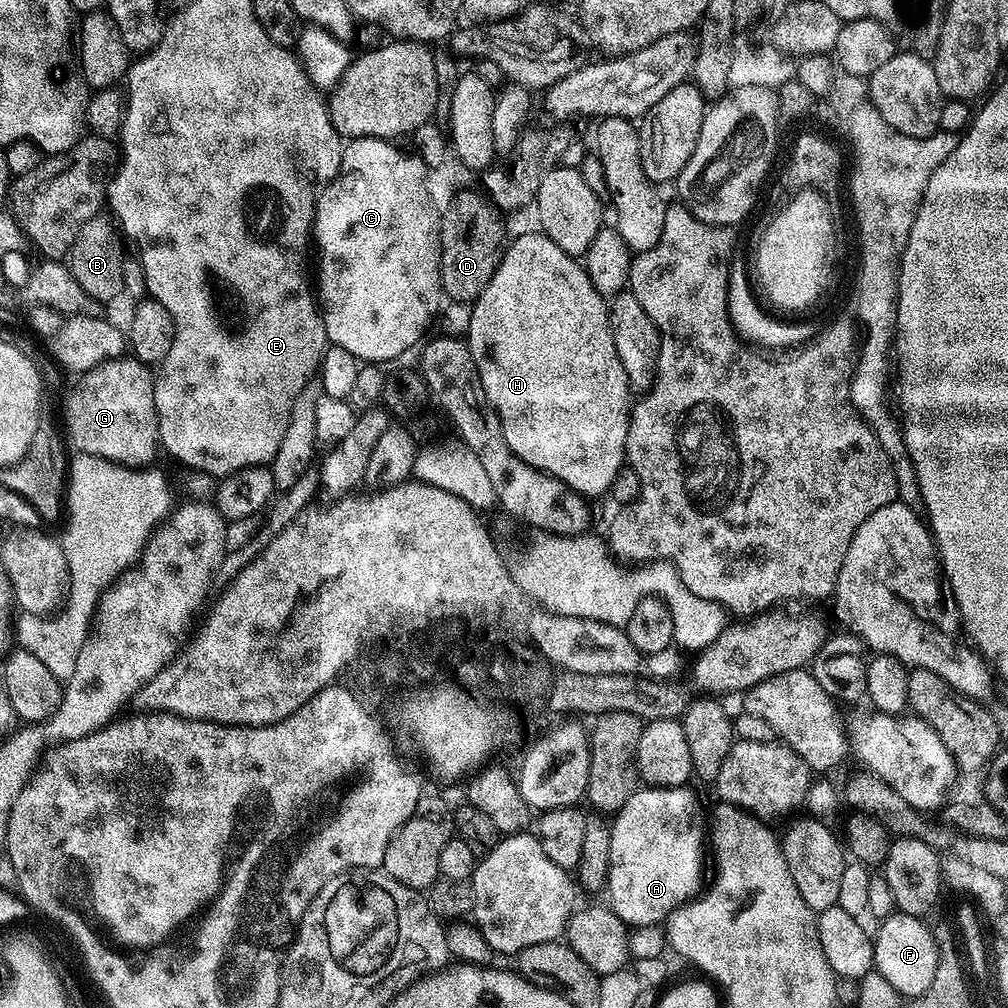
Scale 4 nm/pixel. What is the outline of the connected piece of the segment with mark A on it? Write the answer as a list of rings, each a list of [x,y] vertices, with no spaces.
[[[641,787],[611,821],[607,903],[633,929],[663,925],[674,909],[701,891],[700,851],[706,848],[706,828],[700,825],[700,804],[690,789]]]

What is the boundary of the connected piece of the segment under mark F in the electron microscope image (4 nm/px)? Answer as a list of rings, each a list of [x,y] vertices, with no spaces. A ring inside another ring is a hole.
[[[897,911],[879,921],[880,929],[874,932],[874,968],[875,971],[882,974],[882,978],[887,980],[894,986],[894,990],[898,990],[901,997],[911,998],[921,996],[926,990],[930,990],[930,982],[934,982],[934,974],[938,970],[938,962],[940,960],[940,947],[936,944],[936,937],[933,929],[924,925],[925,921],[918,916],[907,916],[902,911]]]

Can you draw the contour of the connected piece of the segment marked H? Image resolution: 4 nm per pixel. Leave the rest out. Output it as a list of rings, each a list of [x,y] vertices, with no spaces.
[[[539,230],[524,232],[516,241],[509,243],[504,249],[504,257],[490,282],[482,290],[482,294],[471,305],[470,326],[466,333],[466,343],[474,358],[474,366],[480,375],[482,386],[486,390],[486,398],[502,422],[502,434],[506,434],[506,446],[514,450],[522,462],[534,466],[538,471],[560,480],[565,487],[584,498],[604,496],[608,487],[614,482],[614,474],[625,467],[626,434],[628,433],[628,417],[630,415],[630,385],[626,378],[626,370],[622,370],[622,362],[618,359],[618,350],[614,346],[614,334],[608,321],[609,301],[594,290],[594,282],[586,274],[583,263],[577,257],[566,254],[550,238]]]

